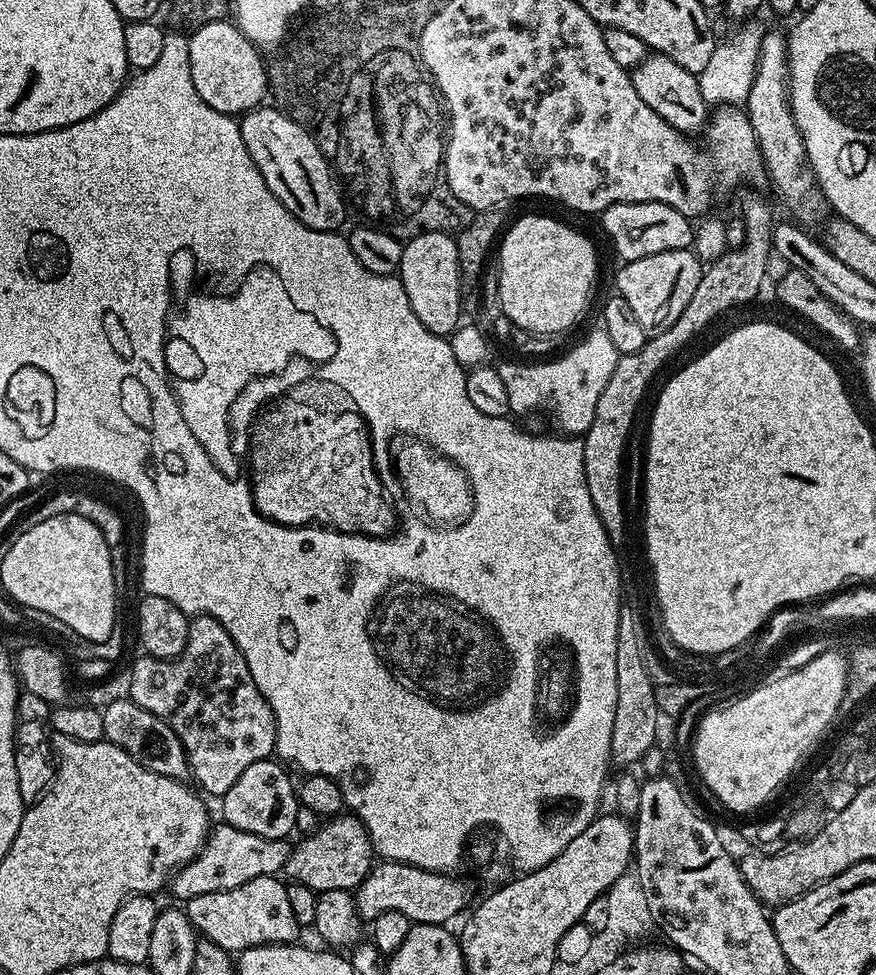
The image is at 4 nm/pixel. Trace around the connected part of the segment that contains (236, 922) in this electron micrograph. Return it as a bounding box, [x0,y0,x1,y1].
[186,876,302,954]

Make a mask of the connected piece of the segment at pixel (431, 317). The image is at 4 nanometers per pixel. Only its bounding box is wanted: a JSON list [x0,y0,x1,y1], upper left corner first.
[398,233,462,337]

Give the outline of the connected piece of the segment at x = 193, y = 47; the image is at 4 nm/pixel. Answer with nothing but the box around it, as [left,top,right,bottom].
[188,19,269,118]

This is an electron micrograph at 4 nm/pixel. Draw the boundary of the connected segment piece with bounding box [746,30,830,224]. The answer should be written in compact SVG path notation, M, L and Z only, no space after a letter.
M765 31L758 70L754 74L754 86L750 86L746 111L754 126L756 141L764 159L764 170L770 184L772 180L773 190L796 214L797 221L804 224L820 219L823 221L824 210L826 212L830 205L824 198L824 191L816 182L812 167L808 165L806 146L794 122L792 101L788 98L788 37L783 31Z

